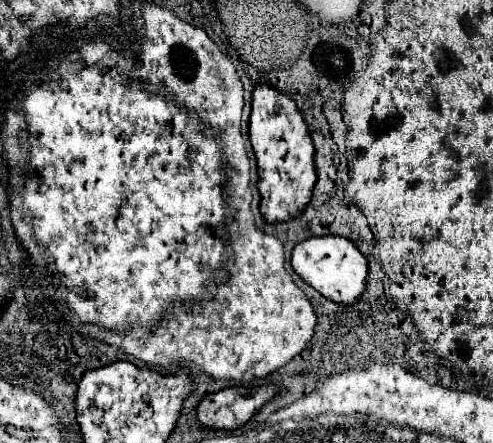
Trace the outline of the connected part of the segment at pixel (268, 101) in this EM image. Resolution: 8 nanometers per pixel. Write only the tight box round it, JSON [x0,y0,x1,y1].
[249,85,317,223]

